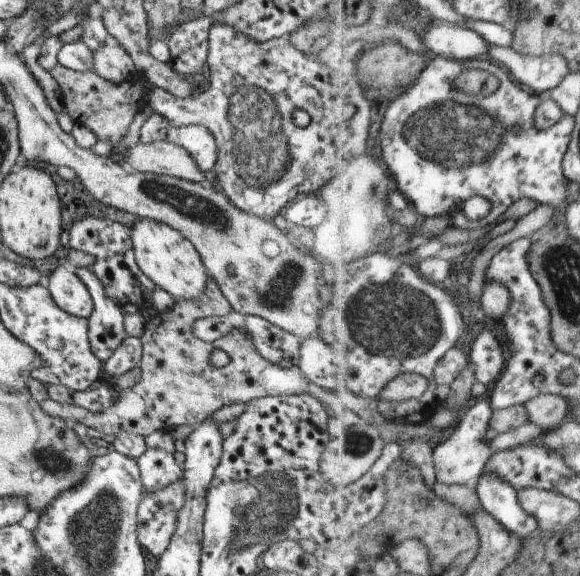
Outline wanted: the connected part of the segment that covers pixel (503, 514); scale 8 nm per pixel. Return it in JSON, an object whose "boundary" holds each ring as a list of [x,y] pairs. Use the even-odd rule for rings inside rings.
{"boundary":[[[483,476],[477,490],[484,508],[511,534],[524,538],[541,528],[539,520],[523,508],[517,488],[501,476]]]}

